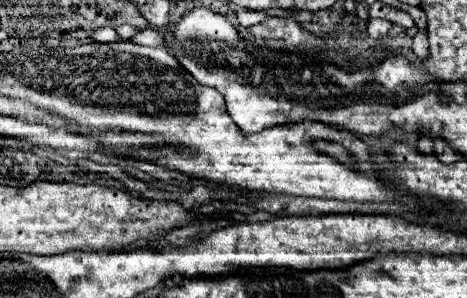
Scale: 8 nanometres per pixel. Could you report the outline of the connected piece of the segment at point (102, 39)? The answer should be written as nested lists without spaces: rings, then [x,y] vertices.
[[[101,27],[95,30],[90,38],[100,43],[112,43],[118,40],[118,35],[113,28]]]

